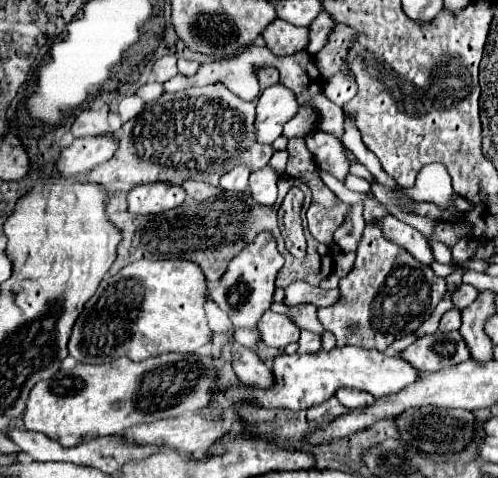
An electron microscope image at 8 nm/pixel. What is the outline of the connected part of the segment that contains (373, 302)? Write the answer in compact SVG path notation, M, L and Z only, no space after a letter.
M365 201L365 211L363 217L367 221L365 225L365 233L363 233L363 241L357 249L357 261L353 271L343 277L339 281L339 289L341 289L341 299L333 305L333 307L325 307L319 309L319 321L323 323L323 327L327 331L331 331L337 337L337 347L345 347L345 345L355 345L355 347L363 347L363 349L377 349L377 351L385 351L395 339L401 339L409 333L413 333L437 307L437 303L441 301L443 293L447 291L445 279L437 277L433 273L433 269L425 269L423 263L417 261L409 261L409 253L401 247L397 247L395 243L387 241L381 233L381 229L373 223L373 219L381 219L387 215L387 209L383 205L379 205L377 201Z

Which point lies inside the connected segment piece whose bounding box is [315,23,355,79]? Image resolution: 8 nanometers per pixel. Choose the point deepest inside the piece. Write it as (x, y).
(331, 58)

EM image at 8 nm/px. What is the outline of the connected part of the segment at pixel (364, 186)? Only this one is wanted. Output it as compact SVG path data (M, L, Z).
M349 175L347 181L345 181L345 185L347 185L349 189L353 189L353 191L365 191L365 193L371 191L371 185L369 185L365 179L359 179L359 177L355 177L355 175Z

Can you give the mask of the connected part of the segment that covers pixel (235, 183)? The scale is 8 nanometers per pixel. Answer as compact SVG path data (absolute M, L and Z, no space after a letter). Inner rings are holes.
M237 165L231 169L227 175L221 177L221 187L231 193L241 193L247 189L247 179L249 179L251 169L247 165Z

